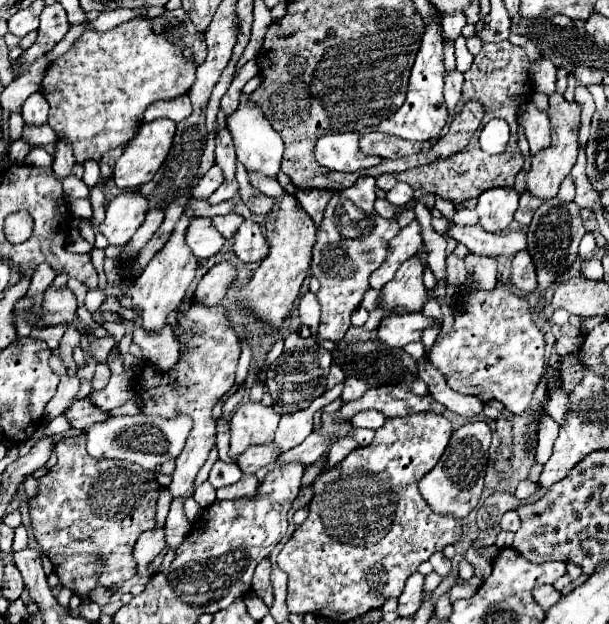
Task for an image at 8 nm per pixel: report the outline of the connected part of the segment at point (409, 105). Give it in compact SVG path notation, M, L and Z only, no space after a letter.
M429 22L425 26L421 48L417 52L417 58L415 58L415 64L413 64L413 70L409 76L405 104L395 114L391 114L387 120L383 120L379 126L373 126L373 130L383 132L383 134L393 134L403 140L413 140L413 142L437 138L441 128L447 122L447 108L443 102L443 78L445 78L445 68L443 68L441 24Z

